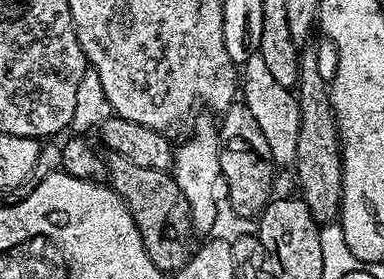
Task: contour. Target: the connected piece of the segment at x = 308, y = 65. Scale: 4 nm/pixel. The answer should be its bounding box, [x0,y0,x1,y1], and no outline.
[292,47,342,225]

